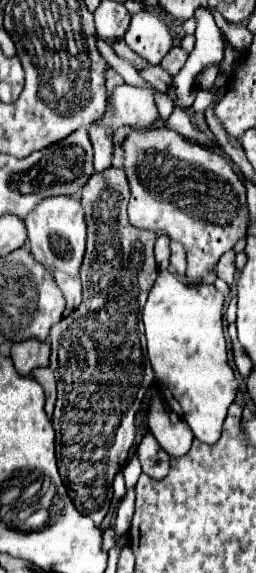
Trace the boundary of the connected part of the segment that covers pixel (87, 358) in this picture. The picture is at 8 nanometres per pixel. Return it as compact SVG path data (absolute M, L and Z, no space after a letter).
M110 167L102 173L94 173L82 189L82 207L88 223L88 247L80 269L82 279L82 303L58 325L52 327L48 343L52 343L50 369L56 373L58 401L52 415L56 431L56 459L60 477L68 489L74 507L96 521L98 525L110 509L112 479L128 461L128 453L136 437L136 413L148 385L154 383L154 373L144 353L144 327L142 309L152 289L158 267L154 261L154 243L158 239L152 231L142 231L130 225L126 205L130 199L130 185L122 169Z

